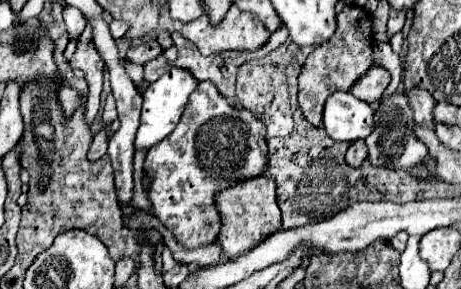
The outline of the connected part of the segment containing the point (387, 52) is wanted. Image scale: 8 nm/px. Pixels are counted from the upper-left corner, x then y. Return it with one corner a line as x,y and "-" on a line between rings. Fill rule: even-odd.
378,42
373,45
373,58
374,62
386,70
391,75
391,81
389,86
383,92
381,98
390,96
397,90
397,87
401,81
401,74
403,72
403,66
399,55
393,52
390,43

